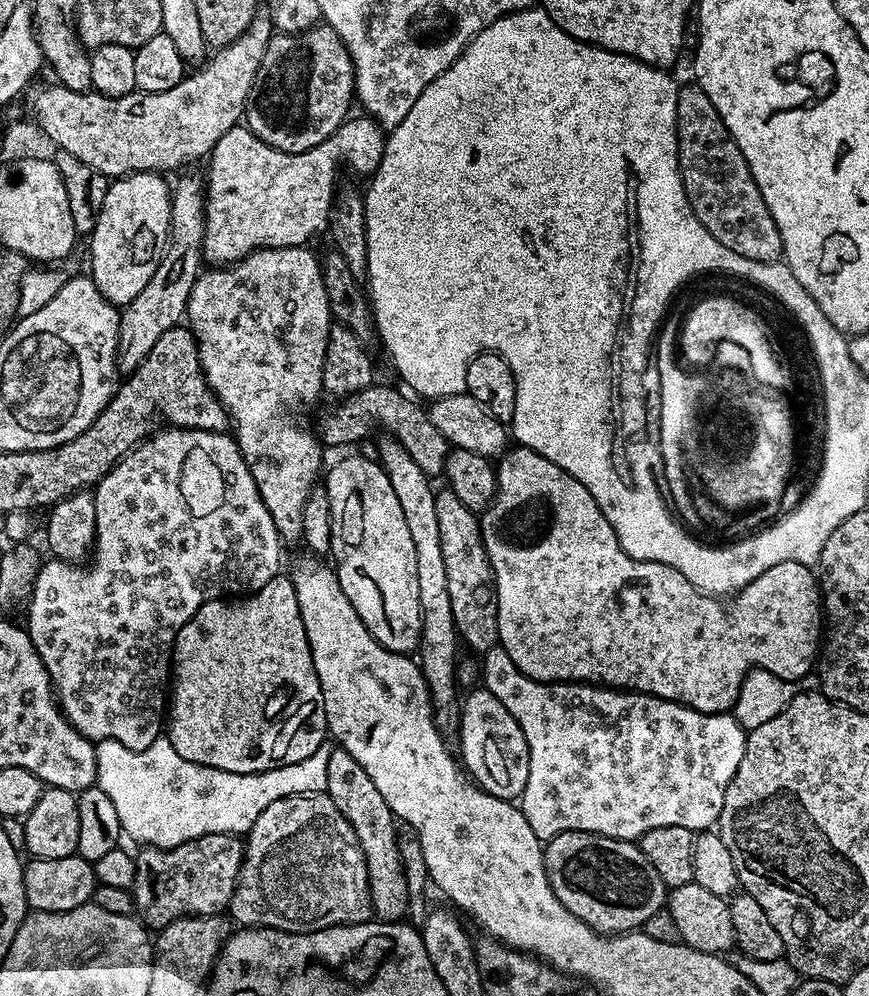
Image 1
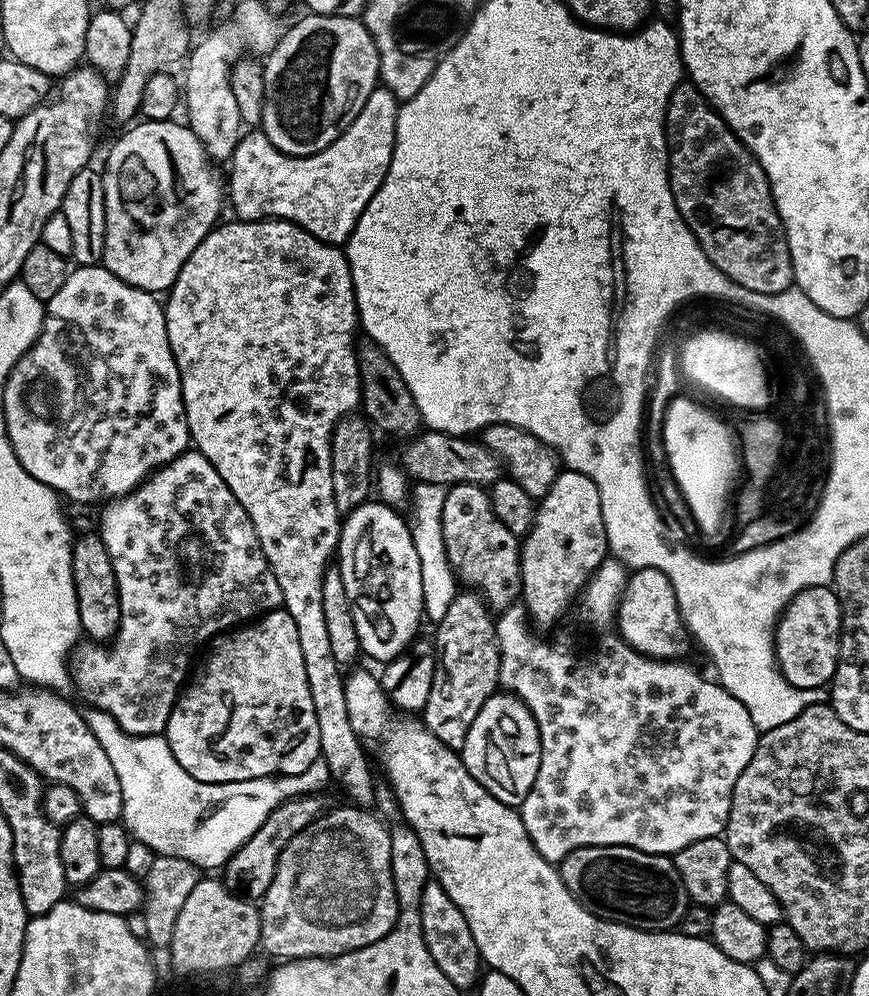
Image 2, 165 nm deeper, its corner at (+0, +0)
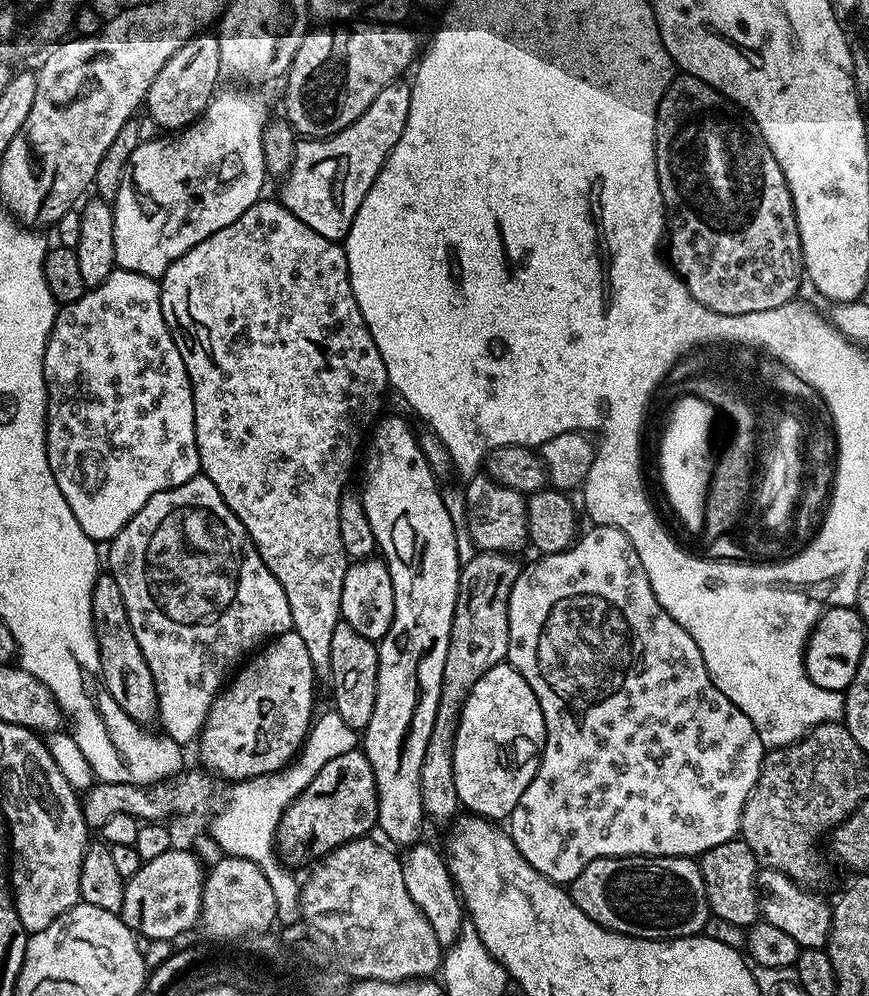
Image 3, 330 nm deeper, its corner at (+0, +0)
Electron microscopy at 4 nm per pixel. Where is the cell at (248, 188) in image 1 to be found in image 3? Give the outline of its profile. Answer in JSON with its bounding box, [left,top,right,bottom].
[278,82,412,242]

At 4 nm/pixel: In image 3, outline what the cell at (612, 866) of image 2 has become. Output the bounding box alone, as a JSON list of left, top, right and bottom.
[570,856,710,940]

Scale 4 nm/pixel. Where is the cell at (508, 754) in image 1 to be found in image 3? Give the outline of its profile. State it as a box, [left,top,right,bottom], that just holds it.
[454,662,545,822]

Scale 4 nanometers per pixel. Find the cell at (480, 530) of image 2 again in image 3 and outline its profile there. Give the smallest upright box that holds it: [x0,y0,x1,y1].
[462,474,528,553]

